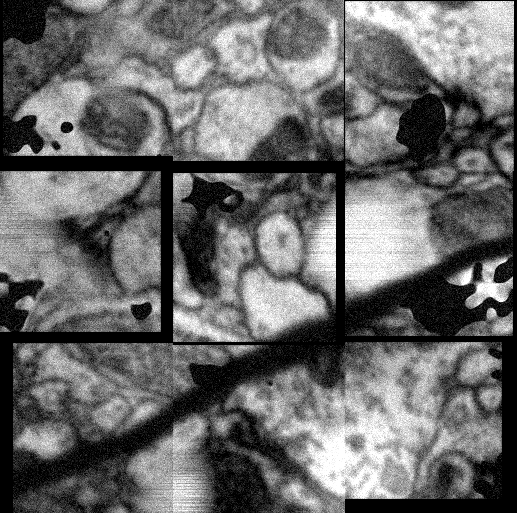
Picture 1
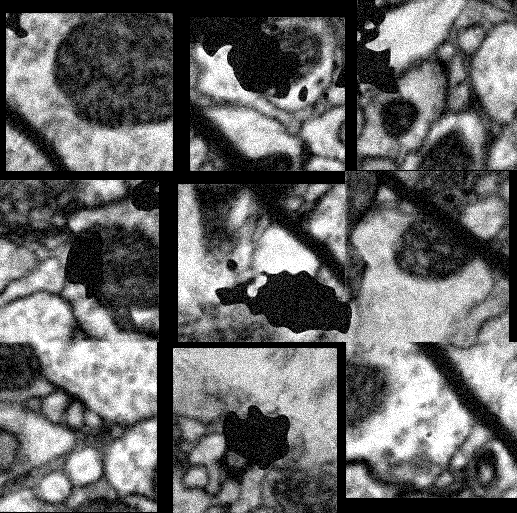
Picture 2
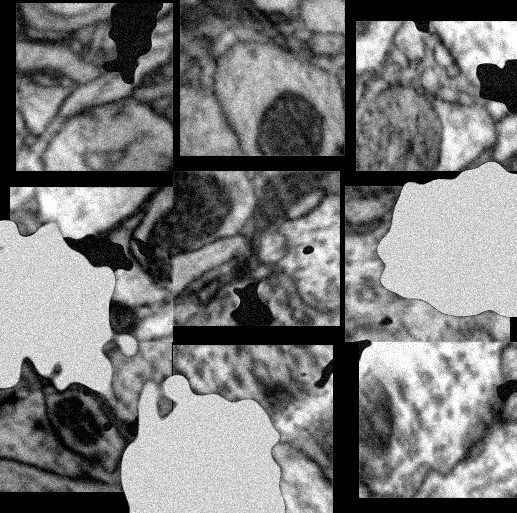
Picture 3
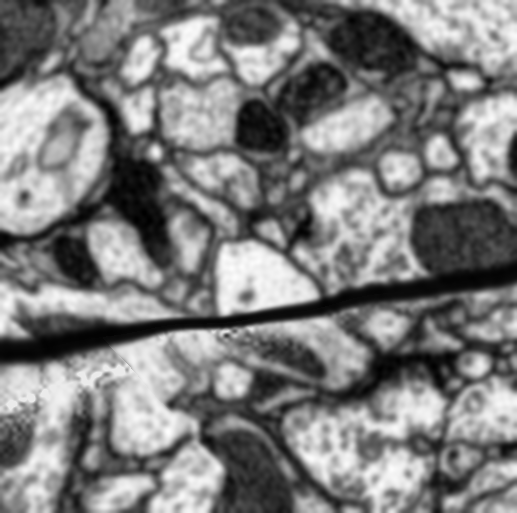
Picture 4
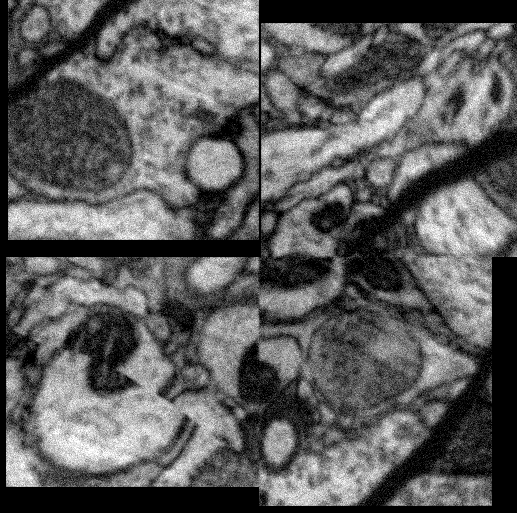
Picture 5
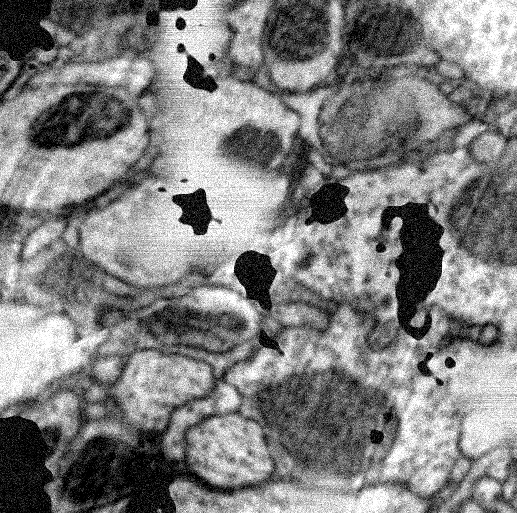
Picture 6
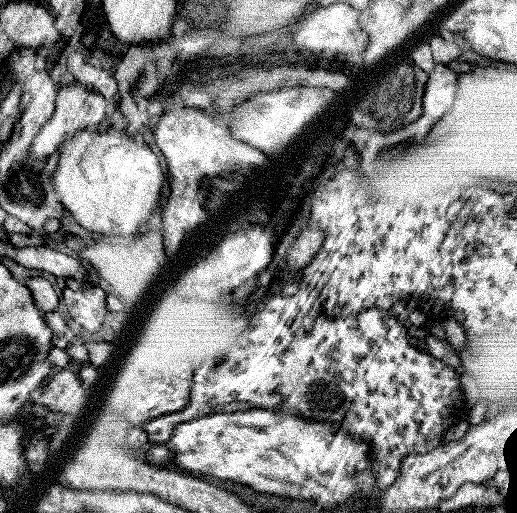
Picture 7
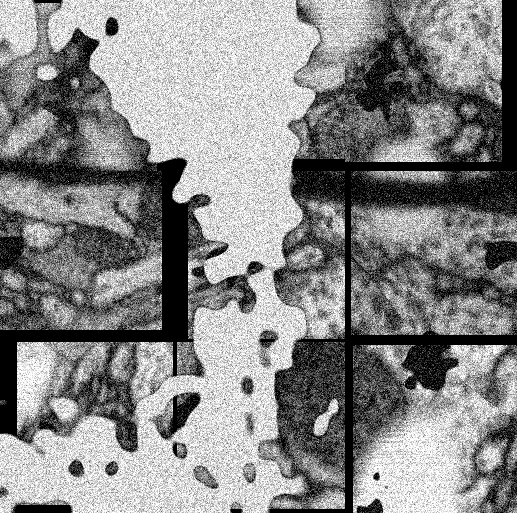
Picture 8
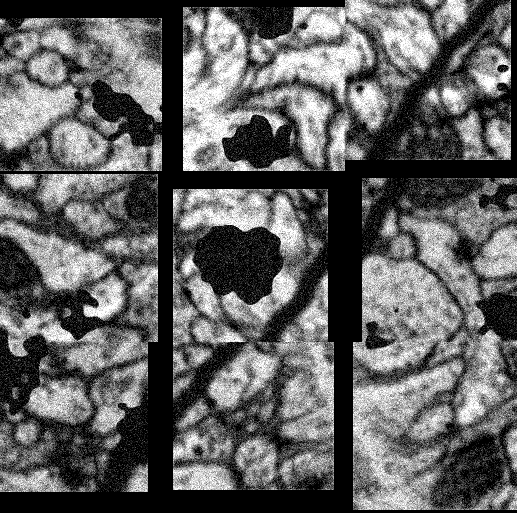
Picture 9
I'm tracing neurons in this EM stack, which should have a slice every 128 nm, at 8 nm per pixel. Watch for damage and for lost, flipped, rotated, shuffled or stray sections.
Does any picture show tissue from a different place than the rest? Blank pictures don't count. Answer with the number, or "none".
9

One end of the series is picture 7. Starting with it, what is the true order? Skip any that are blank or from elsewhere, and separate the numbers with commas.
7, 3, 8, 5, 6, 2, 1, 4

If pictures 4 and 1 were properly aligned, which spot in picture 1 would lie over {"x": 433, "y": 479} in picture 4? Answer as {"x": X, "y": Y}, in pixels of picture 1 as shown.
{"x": 421, "y": 489}

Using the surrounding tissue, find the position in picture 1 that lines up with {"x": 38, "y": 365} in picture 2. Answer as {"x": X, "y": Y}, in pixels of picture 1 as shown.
{"x": 420, "y": 61}

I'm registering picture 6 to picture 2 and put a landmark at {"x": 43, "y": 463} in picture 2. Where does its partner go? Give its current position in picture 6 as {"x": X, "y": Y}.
{"x": 417, "y": 137}

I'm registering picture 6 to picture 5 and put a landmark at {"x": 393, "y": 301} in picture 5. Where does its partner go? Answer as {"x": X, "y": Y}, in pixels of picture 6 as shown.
{"x": 399, "y": 56}

